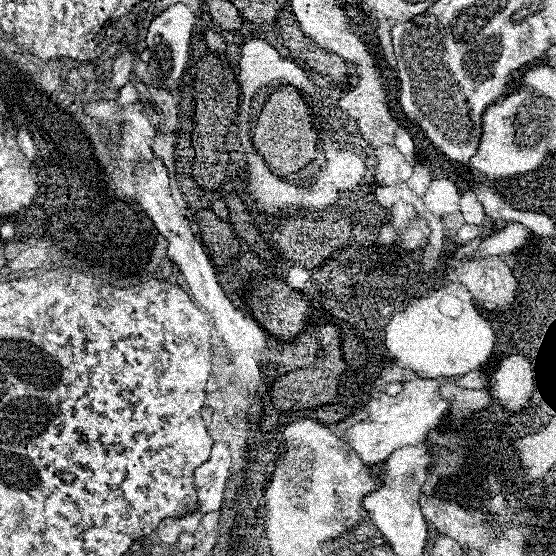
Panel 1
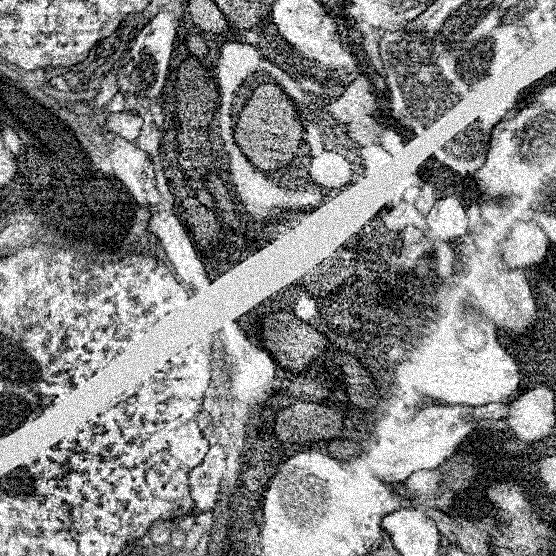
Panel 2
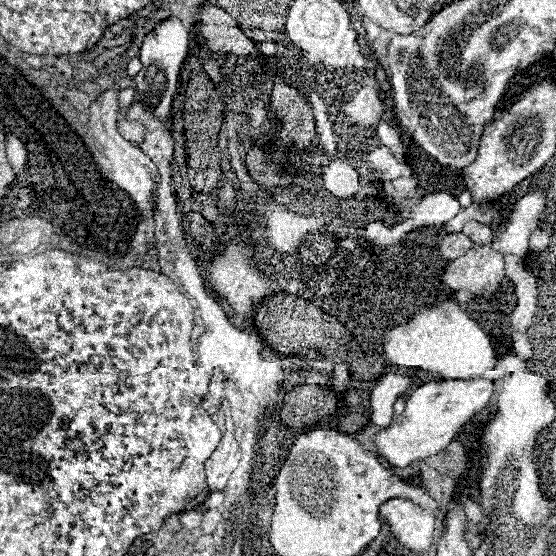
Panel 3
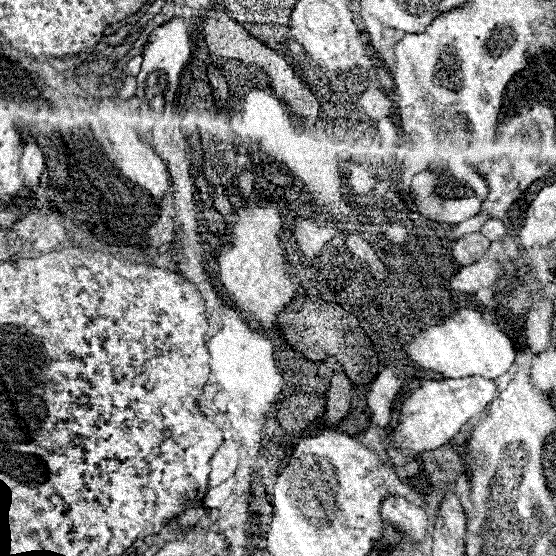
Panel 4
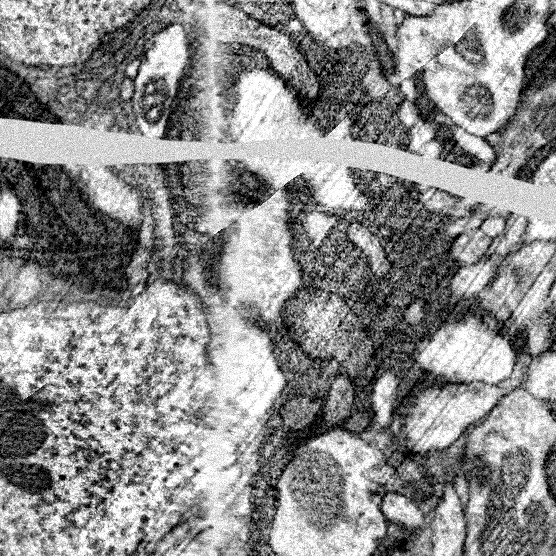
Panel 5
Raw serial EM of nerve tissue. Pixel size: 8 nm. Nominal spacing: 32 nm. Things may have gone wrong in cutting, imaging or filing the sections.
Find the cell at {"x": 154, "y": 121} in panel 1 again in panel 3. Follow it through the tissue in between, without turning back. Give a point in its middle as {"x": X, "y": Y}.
{"x": 133, "y": 131}

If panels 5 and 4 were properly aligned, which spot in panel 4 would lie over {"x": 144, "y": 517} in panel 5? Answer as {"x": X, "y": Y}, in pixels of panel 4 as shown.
{"x": 142, "y": 511}

